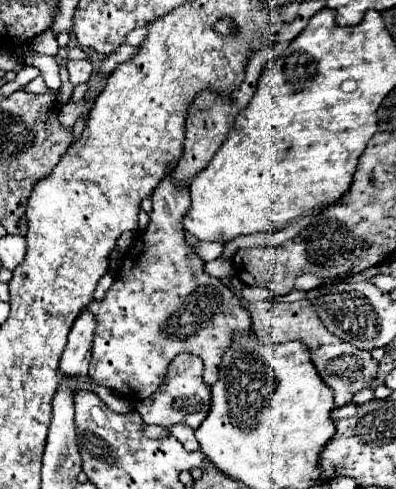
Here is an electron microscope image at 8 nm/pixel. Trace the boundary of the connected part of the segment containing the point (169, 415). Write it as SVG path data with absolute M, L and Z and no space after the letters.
M178 354L164 376L160 388L142 402L136 404L136 412L140 414L144 424L160 424L174 426L186 424L190 428L198 428L210 410L210 388L202 382L202 360L194 354Z

